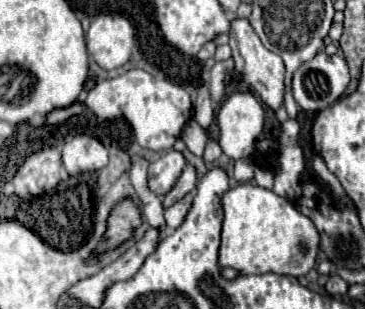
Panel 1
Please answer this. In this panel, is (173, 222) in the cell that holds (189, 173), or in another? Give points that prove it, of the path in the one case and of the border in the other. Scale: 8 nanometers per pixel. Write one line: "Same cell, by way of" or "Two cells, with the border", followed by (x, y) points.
Two cells, with the border (164, 210), (171, 208), (180, 198), (183, 198), (187, 193), (194, 193)

